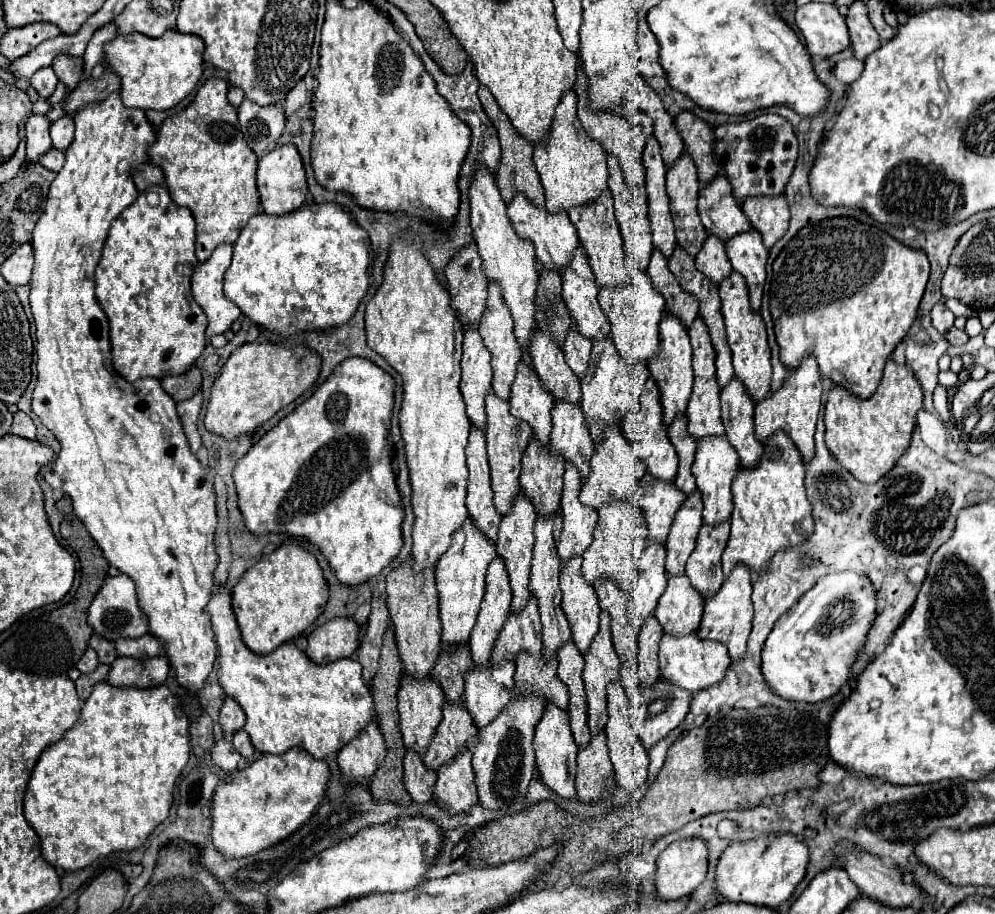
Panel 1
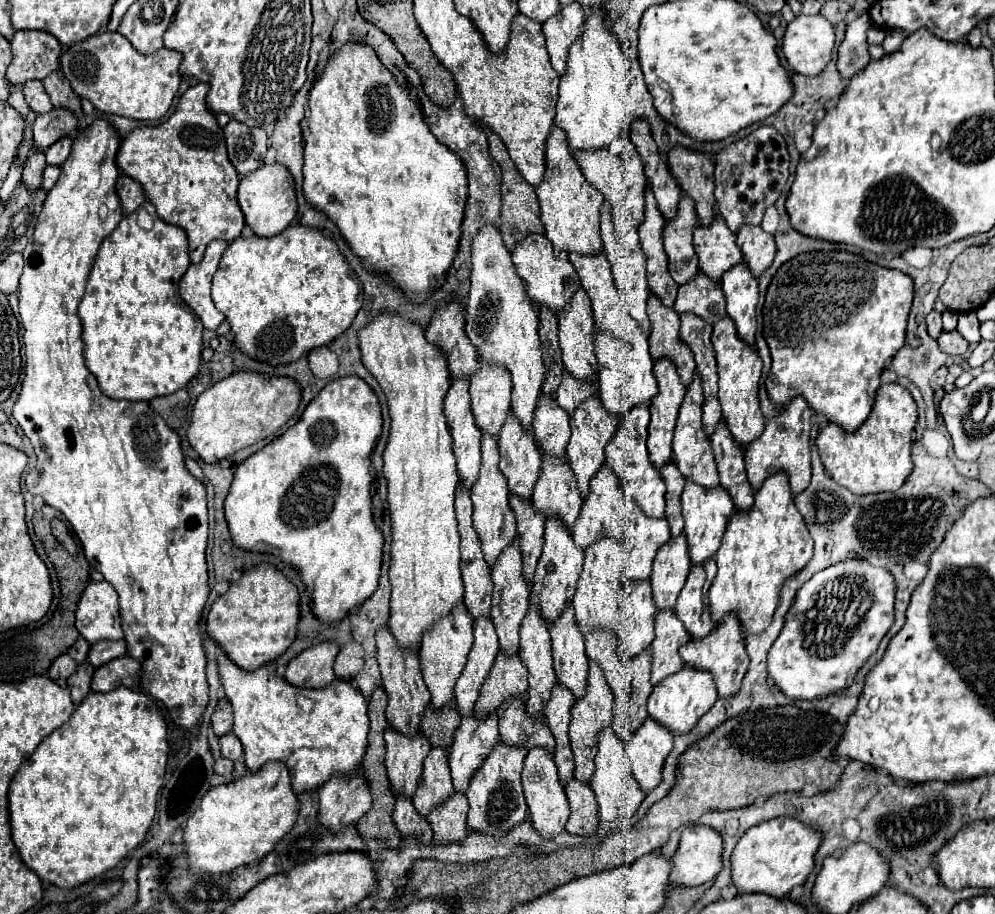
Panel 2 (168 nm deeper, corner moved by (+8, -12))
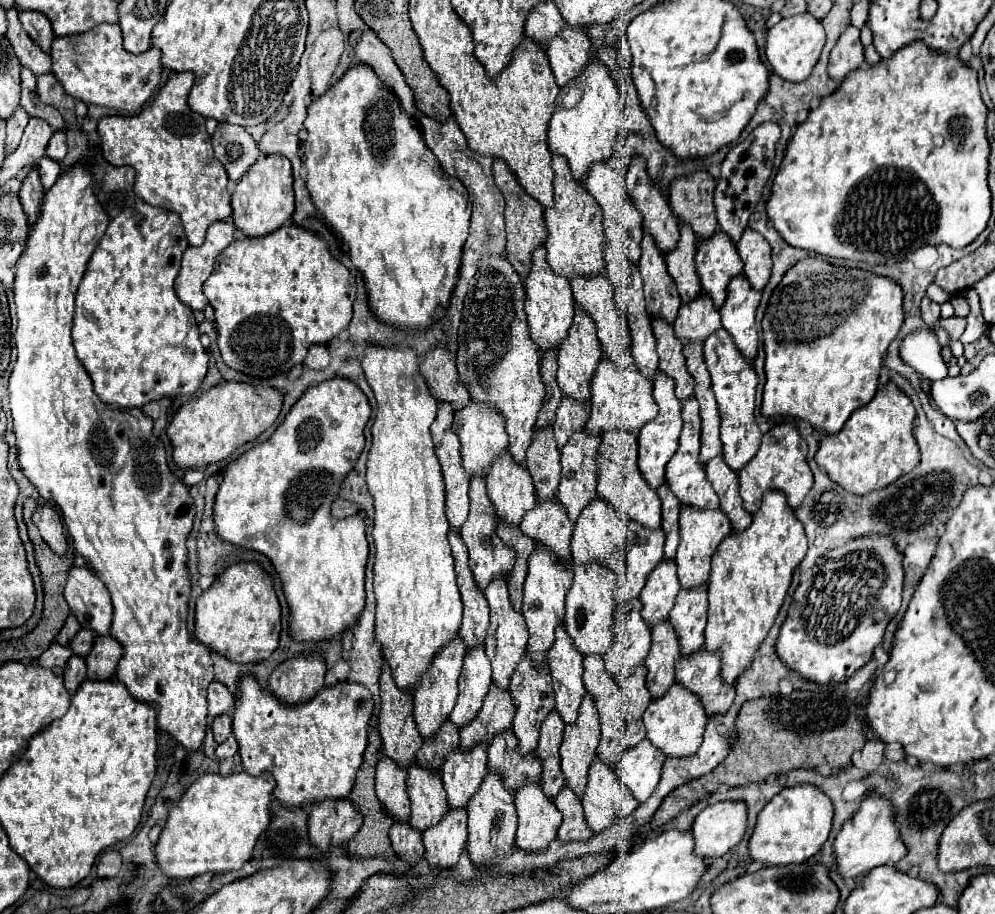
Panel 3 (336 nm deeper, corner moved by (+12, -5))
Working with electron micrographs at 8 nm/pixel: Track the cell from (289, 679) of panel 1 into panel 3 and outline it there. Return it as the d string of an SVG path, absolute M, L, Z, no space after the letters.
M255 677L241 679L241 693L233 711L233 733L239 743L239 755L243 759L243 767L249 775L271 773L277 787L273 789L273 797L281 801L285 809L307 807L325 799L347 799L353 789L355 775L363 761L363 751L367 747L367 731L373 715L373 695L361 683L343 681L335 687L321 689L315 699L301 705L285 705L277 701L271 693L259 689Z

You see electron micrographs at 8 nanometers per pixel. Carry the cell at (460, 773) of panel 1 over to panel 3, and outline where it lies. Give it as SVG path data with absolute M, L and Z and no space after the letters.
M449 811L441 823L423 833L425 857L433 869L453 869L467 843L467 811Z

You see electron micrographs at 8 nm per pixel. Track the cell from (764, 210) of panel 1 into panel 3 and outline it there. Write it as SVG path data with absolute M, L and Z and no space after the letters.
M745 229L737 253L745 265L745 277L755 291L763 291L771 277L771 247L753 229Z

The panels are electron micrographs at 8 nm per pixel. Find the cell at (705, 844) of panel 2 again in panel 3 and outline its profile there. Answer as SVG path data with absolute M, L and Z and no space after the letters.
M721 801L705 807L691 833L695 837L695 853L701 857L721 857L731 851L747 829L747 805L743 801Z

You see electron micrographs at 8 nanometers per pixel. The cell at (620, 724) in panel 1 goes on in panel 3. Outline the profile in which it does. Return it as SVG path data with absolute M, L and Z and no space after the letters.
M599 757L589 769L589 783L583 797L583 811L589 829L597 835L613 821L629 817L637 809L637 801L627 793L613 773L613 767L599 763Z

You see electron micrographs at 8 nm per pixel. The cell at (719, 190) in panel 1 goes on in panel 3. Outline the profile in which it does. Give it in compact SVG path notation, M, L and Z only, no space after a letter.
M715 233L711 239L699 241L695 265L703 293L713 299L715 309L721 309L727 299L729 281L743 275L743 263L733 241L725 233Z

